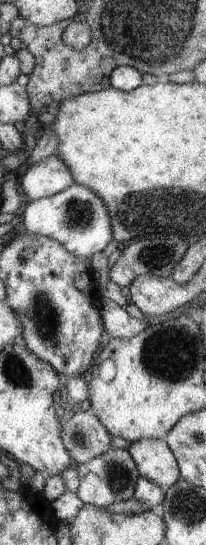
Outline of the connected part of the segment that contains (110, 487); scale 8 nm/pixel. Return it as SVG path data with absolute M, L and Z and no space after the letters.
M115 448L107 451L95 459L84 464L78 464L77 473L69 477L70 485L74 488L79 499L84 504L93 504L102 508L107 508L111 503L125 501L134 497L134 489L139 477L136 463L128 449Z

